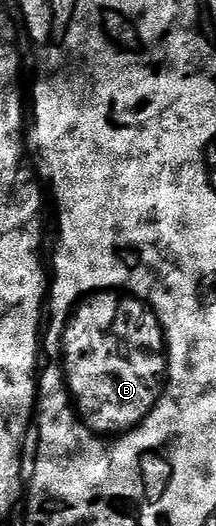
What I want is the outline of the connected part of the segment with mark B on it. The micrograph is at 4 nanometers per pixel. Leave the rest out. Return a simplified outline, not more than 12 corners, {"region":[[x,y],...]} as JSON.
{"region":[[147,302],[75,306],[61,364],[83,424],[118,435],[163,393]]}

